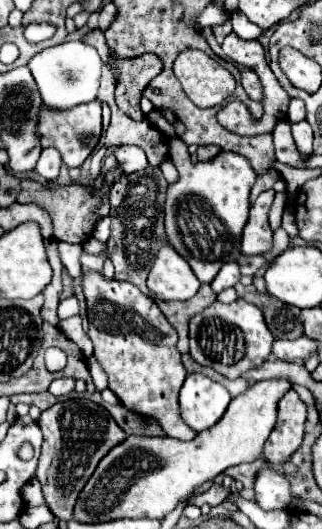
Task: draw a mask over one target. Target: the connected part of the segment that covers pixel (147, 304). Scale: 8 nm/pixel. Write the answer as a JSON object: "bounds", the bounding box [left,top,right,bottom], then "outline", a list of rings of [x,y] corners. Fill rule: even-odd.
{"bounds":[83,273,195,441],"outline":[[[99,273],[83,275],[83,291],[87,297],[87,313],[89,313],[89,339],[95,347],[95,357],[109,377],[109,389],[117,395],[121,405],[137,415],[155,417],[163,427],[165,435],[189,441],[195,437],[195,431],[189,429],[179,417],[179,389],[187,377],[187,371],[181,363],[181,353],[177,351],[177,331],[169,325],[157,303],[141,293],[135,285],[127,281],[105,279]]]}

